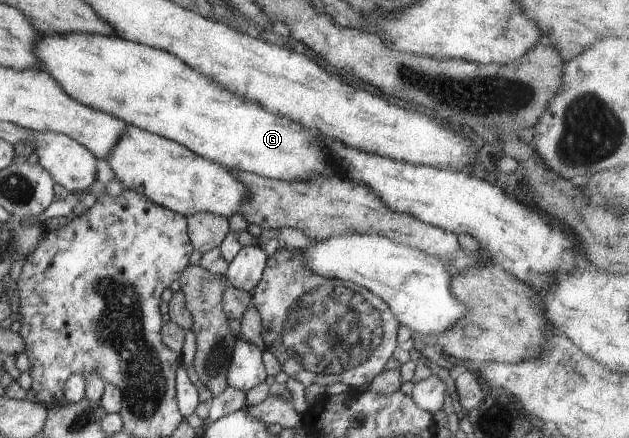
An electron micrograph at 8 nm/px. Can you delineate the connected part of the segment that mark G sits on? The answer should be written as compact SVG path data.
M73 32L40 35L35 56L41 66L38 70L52 74L75 102L179 143L209 162L287 182L315 180L323 174L349 178L321 142L320 130L303 128L289 118L267 112L257 102L247 102L164 50L117 35Z

